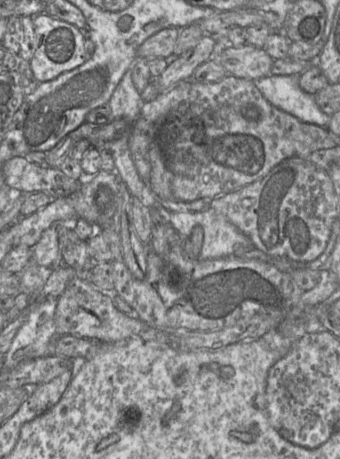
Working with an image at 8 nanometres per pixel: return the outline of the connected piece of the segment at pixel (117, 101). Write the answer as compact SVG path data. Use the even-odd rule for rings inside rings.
M128 70L116 86L107 104L112 120L122 119L132 123L138 118L142 104L141 93L136 90L131 72Z

